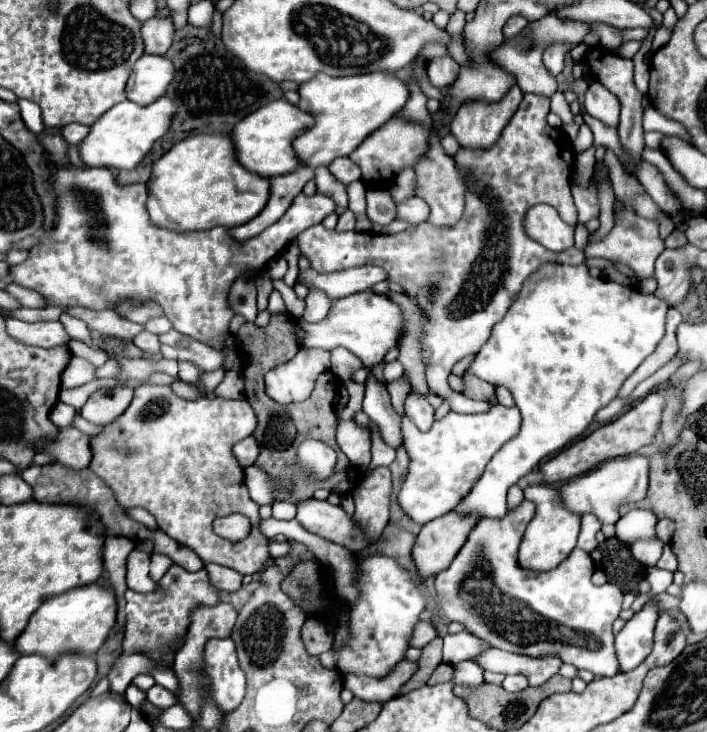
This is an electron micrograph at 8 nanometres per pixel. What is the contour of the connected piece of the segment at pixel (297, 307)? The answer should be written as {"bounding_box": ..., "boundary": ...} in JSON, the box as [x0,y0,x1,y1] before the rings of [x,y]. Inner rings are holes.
{"bounding_box":[272,279,305,317],"boundary":[[[282,279],[272,280],[274,289],[278,290],[286,304],[287,311],[294,317],[303,316],[305,310],[305,302],[297,298],[292,287],[288,287]]]}

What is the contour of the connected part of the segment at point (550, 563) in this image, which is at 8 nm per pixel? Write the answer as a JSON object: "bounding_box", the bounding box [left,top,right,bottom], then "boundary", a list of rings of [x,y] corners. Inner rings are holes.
{"bounding_box":[519,485,581,571],"boundary":[[[531,485],[525,489],[525,497],[537,505],[537,515],[529,523],[525,537],[519,547],[519,565],[525,569],[535,571],[547,571],[553,569],[557,563],[561,563],[573,549],[579,537],[579,525],[581,517],[573,515],[565,505],[561,503],[561,495],[557,489],[547,485]]]}

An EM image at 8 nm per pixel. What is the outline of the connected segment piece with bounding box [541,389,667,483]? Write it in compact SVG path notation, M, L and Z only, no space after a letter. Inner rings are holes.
M657 389L653 393L649 393L647 397L643 397L635 407L631 407L625 415L617 417L615 421L601 425L599 429L595 429L591 435L579 439L577 443L573 443L571 447L563 449L559 455L555 455L553 459L549 459L547 463L541 465L543 471L543 479L547 483L557 483L557 481L565 481L577 475L583 475L587 471L591 471L593 467L597 467L599 463L613 459L613 457L623 457L623 455L631 455L637 453L641 447L649 445L657 431L659 431L659 423L661 423L661 411L665 407L667 401L667 391L665 389Z

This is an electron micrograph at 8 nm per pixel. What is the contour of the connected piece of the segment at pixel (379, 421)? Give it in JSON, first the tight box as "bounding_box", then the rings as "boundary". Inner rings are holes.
{"bounding_box":[363,377,403,449],"boundary":[[[373,377],[367,379],[367,391],[365,391],[365,401],[363,401],[363,411],[377,425],[383,441],[389,447],[393,447],[393,449],[403,447],[401,415],[393,409],[385,383],[375,381]]]}

